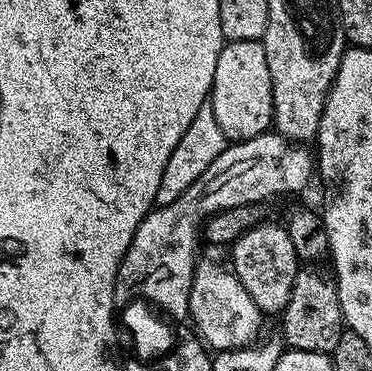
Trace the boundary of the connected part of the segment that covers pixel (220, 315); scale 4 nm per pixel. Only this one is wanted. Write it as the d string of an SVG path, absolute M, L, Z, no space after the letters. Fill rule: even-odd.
M201 258L194 268L192 287L189 289L189 311L199 338L217 352L242 349L253 344L261 334L264 314L256 307L233 270L214 261Z

